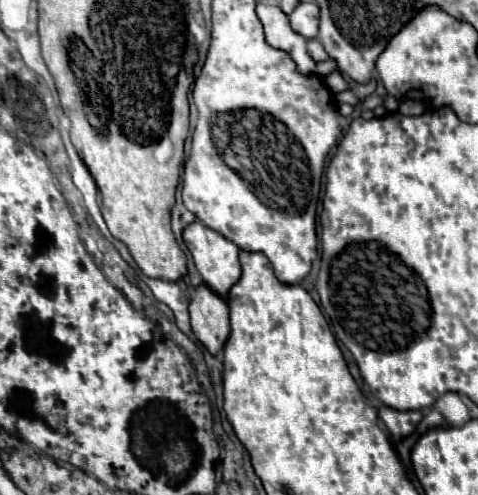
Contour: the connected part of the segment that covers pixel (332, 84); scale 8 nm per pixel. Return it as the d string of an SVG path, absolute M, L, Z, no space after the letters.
M334 72L330 74L325 79L327 87L333 94L337 94L341 91L347 90L350 88L348 82L344 79L344 77L338 73Z

